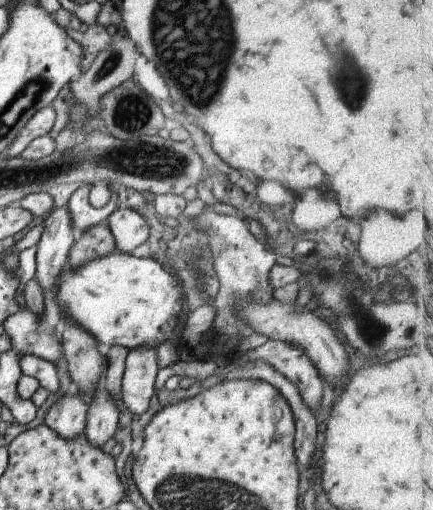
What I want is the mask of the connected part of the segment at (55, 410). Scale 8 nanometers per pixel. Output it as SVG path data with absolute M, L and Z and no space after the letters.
M63 393L59 400L47 410L44 422L60 438L76 438L85 432L86 418L88 418L88 401L90 394L69 396Z

